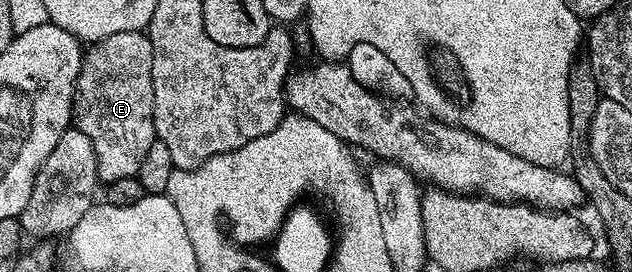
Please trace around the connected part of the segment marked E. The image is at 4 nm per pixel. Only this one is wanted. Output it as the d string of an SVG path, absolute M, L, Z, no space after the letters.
M121 31L94 42L84 52L83 62L75 80L73 125L93 143L98 180L106 183L138 174L149 147L156 141L153 123L153 43L146 32Z

